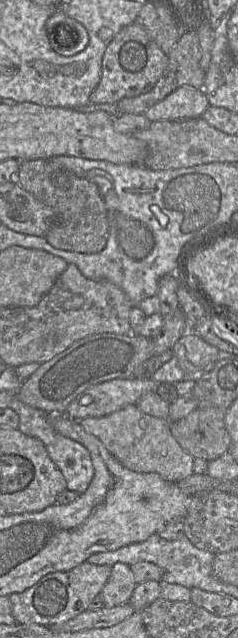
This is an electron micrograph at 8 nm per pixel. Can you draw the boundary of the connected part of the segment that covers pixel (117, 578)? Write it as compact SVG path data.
M121 562L115 563L108 581L101 590L105 608L128 603L136 585L130 566Z

